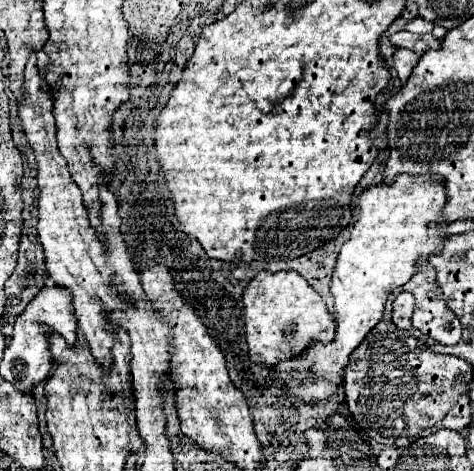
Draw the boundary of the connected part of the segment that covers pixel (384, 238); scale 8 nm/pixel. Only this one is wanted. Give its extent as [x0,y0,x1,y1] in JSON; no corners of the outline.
[282,174,446,404]

